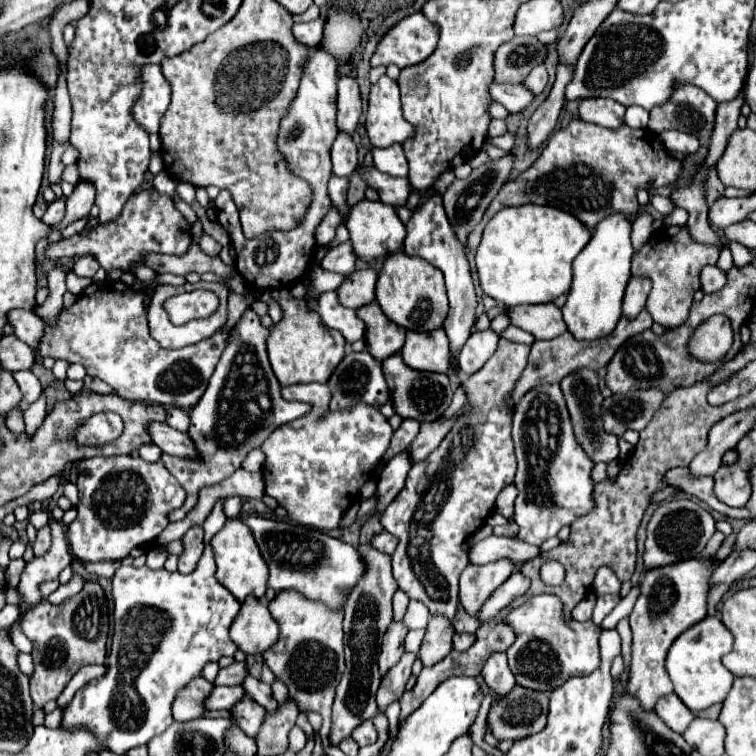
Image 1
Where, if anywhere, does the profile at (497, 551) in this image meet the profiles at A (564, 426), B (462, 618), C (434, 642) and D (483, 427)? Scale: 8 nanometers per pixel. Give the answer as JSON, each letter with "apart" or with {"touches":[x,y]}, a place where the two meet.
{"A":{"touches":[527,542]},"B":"apart","C":"apart","D":{"touches":[467,557]}}

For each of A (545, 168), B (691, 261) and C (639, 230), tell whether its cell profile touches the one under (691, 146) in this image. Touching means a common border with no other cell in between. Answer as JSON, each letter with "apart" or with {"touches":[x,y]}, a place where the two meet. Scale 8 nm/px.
{"A":{"touches":[662,142]},"B":"apart","C":"apart"}

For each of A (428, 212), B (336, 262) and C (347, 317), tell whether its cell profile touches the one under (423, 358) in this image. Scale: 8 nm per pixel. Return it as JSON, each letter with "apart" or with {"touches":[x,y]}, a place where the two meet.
{"A":{"touches":[447,341]},"B":"apart","C":"apart"}

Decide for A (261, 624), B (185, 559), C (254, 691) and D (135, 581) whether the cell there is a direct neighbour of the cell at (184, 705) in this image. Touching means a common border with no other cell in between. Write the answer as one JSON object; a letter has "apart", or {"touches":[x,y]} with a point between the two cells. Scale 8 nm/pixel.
{"A":"apart","B":"apart","C":"apart","D":{"touches":[177,694]}}

